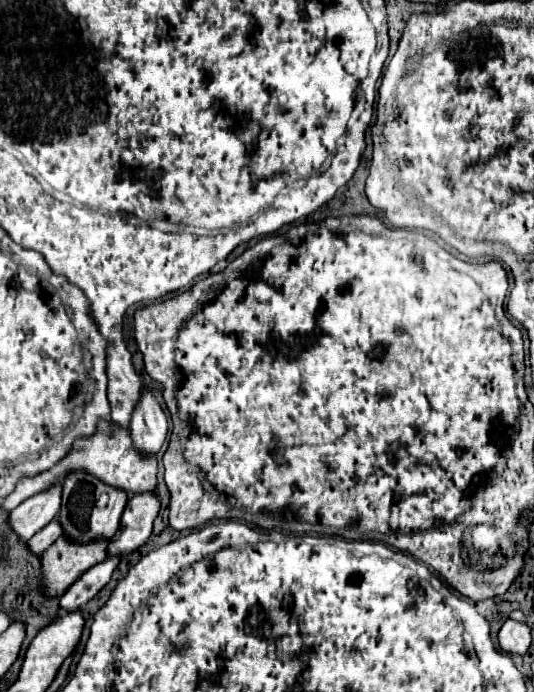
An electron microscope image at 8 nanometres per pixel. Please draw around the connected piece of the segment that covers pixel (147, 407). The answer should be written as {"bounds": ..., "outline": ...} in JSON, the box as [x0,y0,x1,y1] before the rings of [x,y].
{"bounds":[130,389,168,457],"outline":[[[142,389],[140,405],[136,405],[136,413],[132,415],[130,425],[130,437],[134,449],[142,457],[158,455],[160,447],[166,441],[166,431],[168,421],[160,405],[160,395],[150,389]]]}

